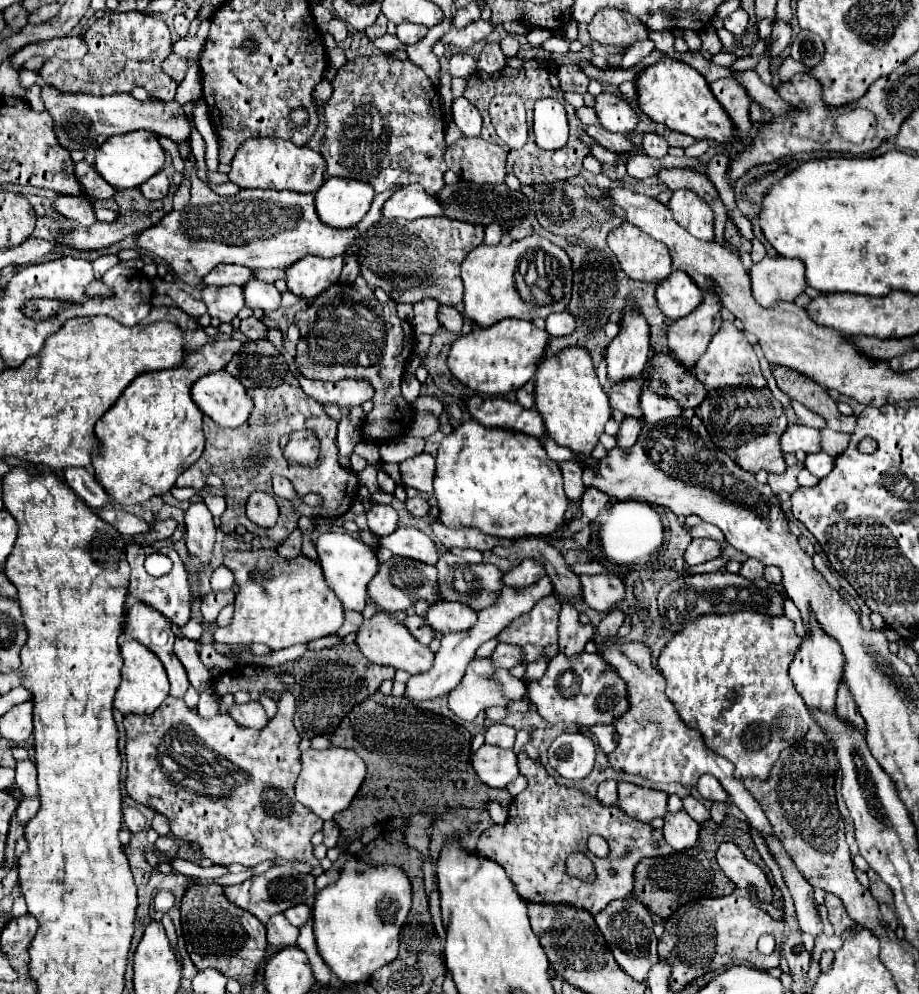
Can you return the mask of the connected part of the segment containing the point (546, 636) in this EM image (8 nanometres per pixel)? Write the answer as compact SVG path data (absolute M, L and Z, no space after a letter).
M555 596L543 598L529 614L515 618L505 630L497 634L497 642L519 646L523 656L521 664L537 662L541 656L551 660L557 652L557 624L561 604Z

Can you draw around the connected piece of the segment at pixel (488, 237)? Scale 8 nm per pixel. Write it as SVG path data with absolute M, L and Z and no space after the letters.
M489 224L485 230L485 244L499 244L505 236L505 230L501 228L501 224Z

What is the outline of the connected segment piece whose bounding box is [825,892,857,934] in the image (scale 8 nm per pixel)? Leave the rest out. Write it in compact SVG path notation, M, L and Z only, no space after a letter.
M827 892L825 894L825 906L827 906L827 912L829 912L829 922L833 924L833 930L835 934L843 934L845 930L853 930L857 924L853 924L853 920L847 916L845 912L845 906L841 904L841 900Z

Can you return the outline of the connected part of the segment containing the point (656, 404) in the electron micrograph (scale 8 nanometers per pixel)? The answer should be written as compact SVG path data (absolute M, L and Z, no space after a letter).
M647 386L643 388L643 396L641 396L641 412L643 412L641 420L645 424L655 424L681 416L681 408L677 406L677 402L673 402L671 398L659 398Z

